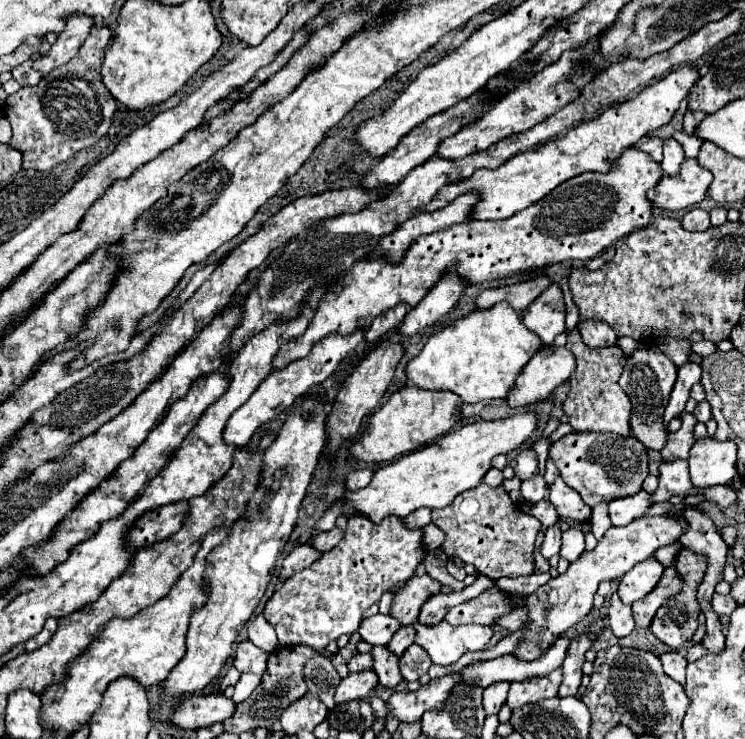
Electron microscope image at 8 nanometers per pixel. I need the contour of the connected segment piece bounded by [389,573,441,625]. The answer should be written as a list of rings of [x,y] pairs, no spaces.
[[[419,573],[413,579],[409,579],[409,583],[405,583],[405,587],[401,587],[401,591],[397,591],[393,595],[393,603],[391,603],[391,613],[401,625],[411,625],[417,621],[419,609],[421,605],[433,595],[441,591],[441,583],[431,579],[427,573]]]

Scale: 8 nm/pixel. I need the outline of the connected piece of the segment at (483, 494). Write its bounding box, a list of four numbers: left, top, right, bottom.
[431,483,541,581]

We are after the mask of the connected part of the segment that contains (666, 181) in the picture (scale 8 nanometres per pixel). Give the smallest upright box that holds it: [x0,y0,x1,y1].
[647,159,713,211]

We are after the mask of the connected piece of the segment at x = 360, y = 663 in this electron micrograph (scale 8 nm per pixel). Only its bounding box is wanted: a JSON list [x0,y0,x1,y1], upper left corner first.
[347,653,373,673]

